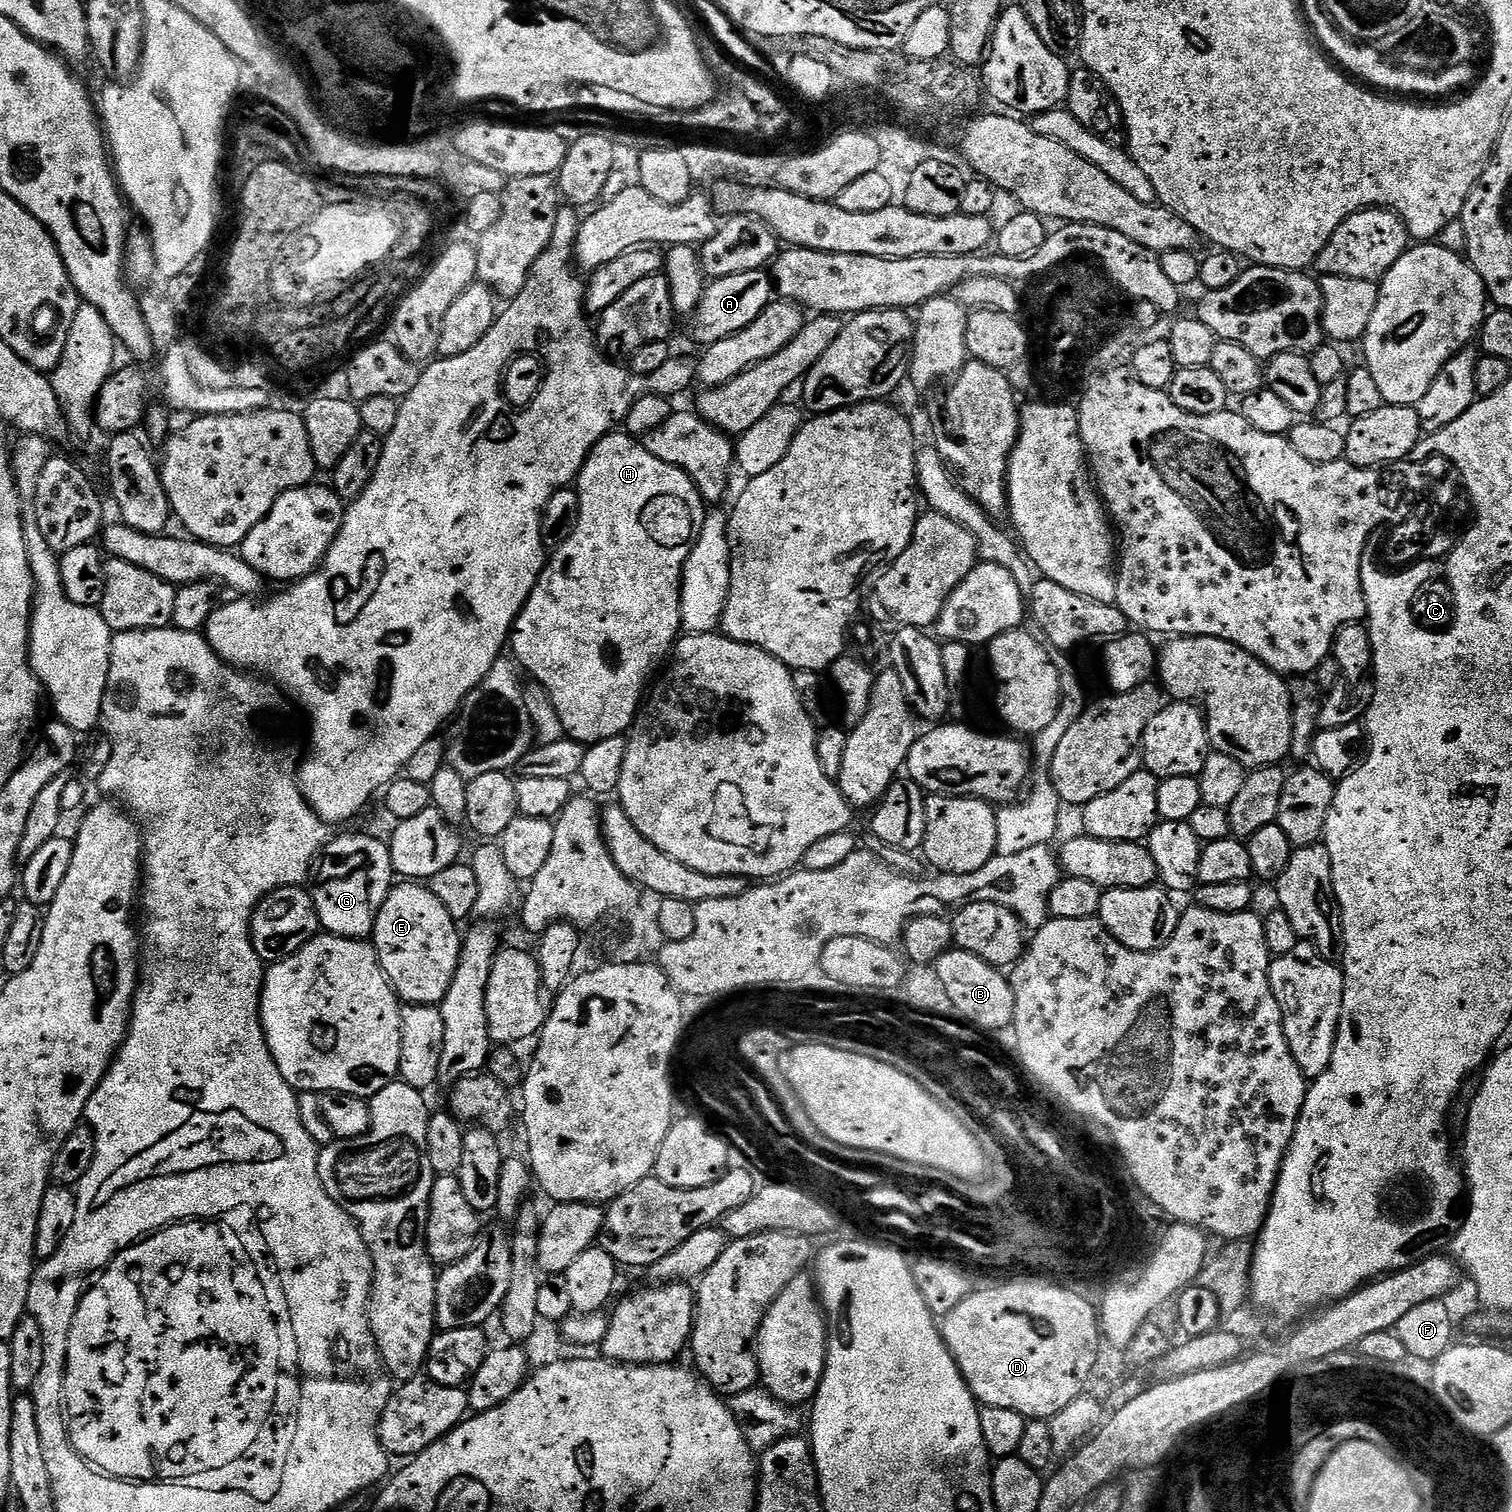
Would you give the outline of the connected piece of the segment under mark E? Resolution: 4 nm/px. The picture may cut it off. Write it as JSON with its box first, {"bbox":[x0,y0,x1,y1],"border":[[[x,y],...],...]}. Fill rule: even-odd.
{"bbox":[370,883,462,1006],"border":[[[397,883],[392,891],[389,892],[386,902],[382,902],[382,910],[378,910],[378,918],[376,919],[376,925],[372,931],[370,940],[376,949],[382,970],[388,975],[388,980],[392,984],[392,989],[404,1004],[435,1004],[439,1006],[444,1001],[446,998],[446,990],[450,990],[450,982],[454,982],[454,970],[458,970],[462,932],[459,932],[456,928],[459,928],[457,920],[446,910],[446,906],[442,906],[442,902],[438,902],[438,898],[433,894],[431,887],[425,886],[423,883]]]}

